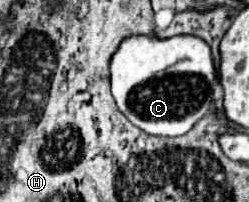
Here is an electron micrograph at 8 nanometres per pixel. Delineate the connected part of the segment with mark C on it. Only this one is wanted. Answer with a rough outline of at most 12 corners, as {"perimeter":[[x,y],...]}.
{"perimeter":[[197,36],[123,38],[109,62],[119,110],[181,136],[211,104]]}

